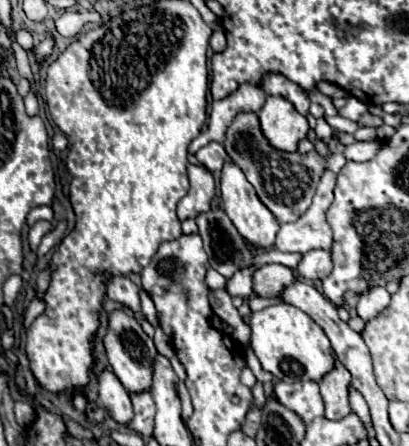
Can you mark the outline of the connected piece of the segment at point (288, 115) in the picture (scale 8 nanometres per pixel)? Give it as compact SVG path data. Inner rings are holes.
M268 95L258 117L266 139L280 151L296 151L298 141L304 139L310 129L306 117L284 97Z

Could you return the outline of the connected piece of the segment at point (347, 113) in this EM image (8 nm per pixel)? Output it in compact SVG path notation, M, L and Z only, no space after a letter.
M350 97L350 101L346 103L346 107L342 107L338 111L338 115L346 117L346 119L352 119L352 121L358 121L362 115L366 113L366 103L356 99L356 97Z

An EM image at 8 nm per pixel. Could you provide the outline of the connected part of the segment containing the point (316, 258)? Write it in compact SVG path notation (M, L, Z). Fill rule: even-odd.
M308 251L302 255L302 261L296 267L296 273L304 279L324 279L326 275L330 275L332 271L332 259L330 259L330 251Z

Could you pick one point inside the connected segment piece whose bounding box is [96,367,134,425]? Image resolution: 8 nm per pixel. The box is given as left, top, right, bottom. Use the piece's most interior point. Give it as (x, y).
(114, 397)

